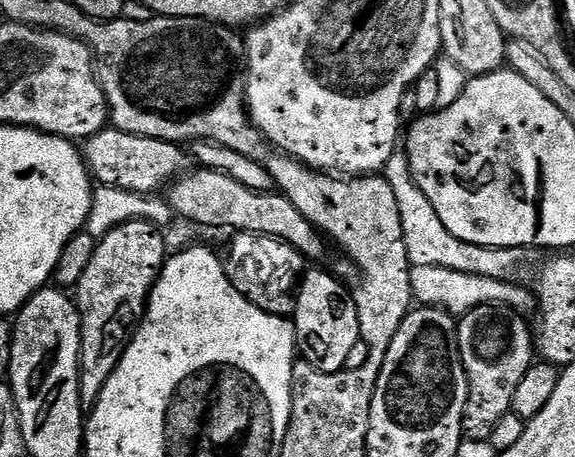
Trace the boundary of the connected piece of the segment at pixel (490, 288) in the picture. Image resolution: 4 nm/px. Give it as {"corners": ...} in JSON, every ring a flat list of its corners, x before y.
{"corners":[[421,266,411,269,411,292,414,301,422,307,435,307,445,309,447,313,461,318,465,313,471,312,481,305,493,304,506,307,524,319,532,319,538,313,538,300,530,287,523,287,519,282,481,278,480,275,463,274,457,270,447,270,444,267]]}

